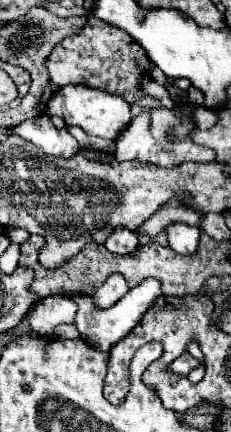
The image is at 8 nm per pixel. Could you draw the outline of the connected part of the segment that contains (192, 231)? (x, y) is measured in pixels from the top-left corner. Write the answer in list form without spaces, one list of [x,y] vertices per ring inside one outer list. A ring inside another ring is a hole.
[[[171,224],[171,226],[167,228],[169,248],[173,248],[173,250],[179,252],[179,254],[193,254],[193,252],[197,252],[199,236],[201,236],[201,228],[199,228],[199,226]]]

